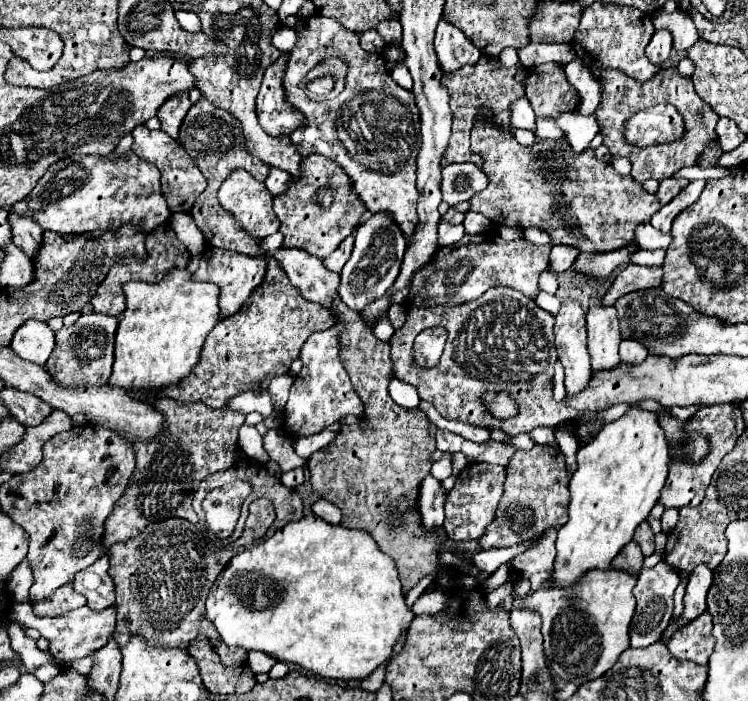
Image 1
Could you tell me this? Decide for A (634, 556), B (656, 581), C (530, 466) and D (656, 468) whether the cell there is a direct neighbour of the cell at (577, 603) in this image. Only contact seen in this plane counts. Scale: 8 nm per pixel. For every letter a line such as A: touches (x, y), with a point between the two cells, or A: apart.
A: touches (624, 571)
B: touches (633, 613)
C: apart
D: touches (581, 579)

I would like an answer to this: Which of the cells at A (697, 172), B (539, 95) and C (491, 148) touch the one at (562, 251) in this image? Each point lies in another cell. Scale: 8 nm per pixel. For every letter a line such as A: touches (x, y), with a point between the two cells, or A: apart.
A: apart
B: apart
C: touches (568, 245)

